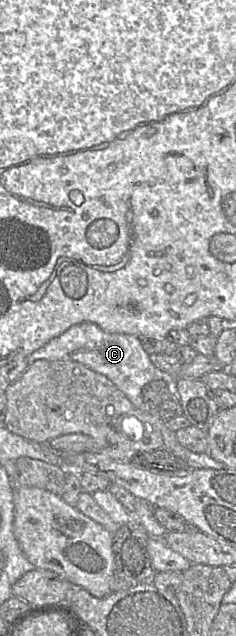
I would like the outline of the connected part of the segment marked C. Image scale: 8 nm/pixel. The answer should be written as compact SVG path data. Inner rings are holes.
M83 322L70 327L59 336L51 339L45 345L28 356L29 362L37 360L71 360L76 361L91 370L105 375L138 409L150 411L142 395L143 387L160 376L153 365L150 355L143 349L142 340L134 335L109 333L91 322Z

